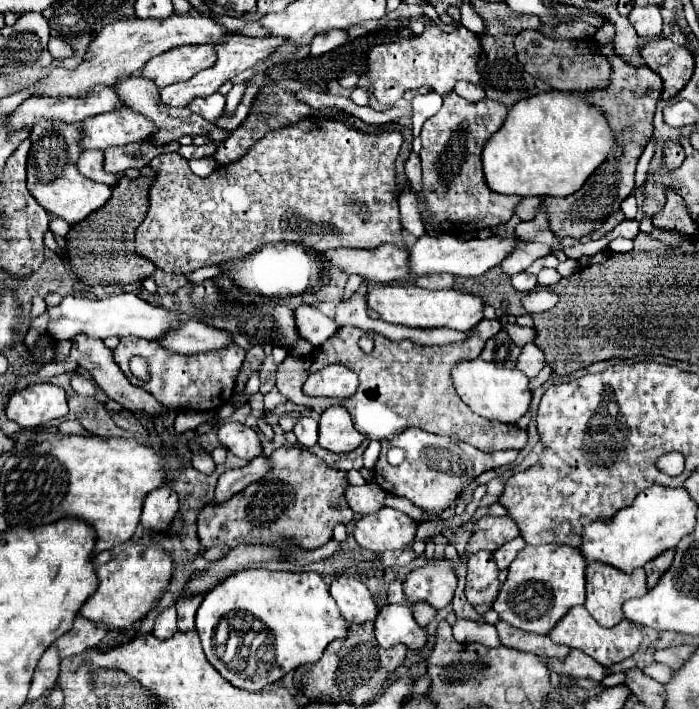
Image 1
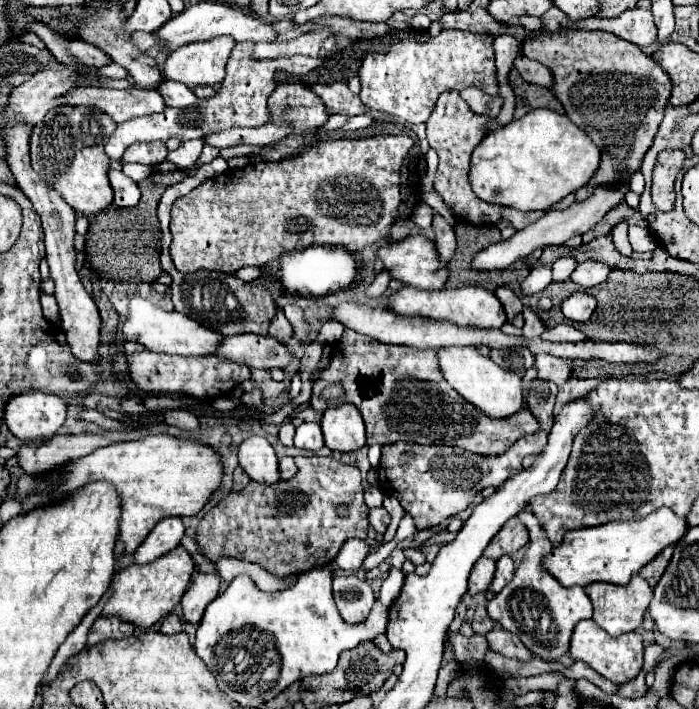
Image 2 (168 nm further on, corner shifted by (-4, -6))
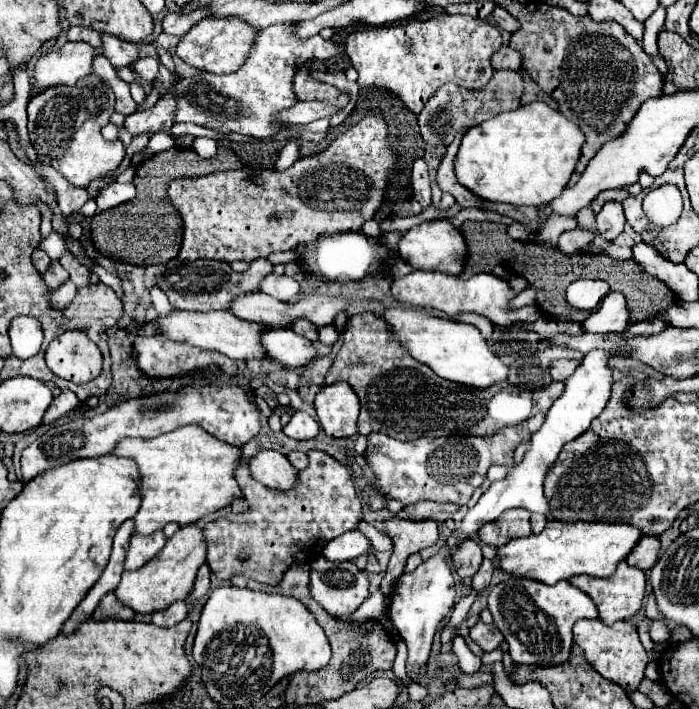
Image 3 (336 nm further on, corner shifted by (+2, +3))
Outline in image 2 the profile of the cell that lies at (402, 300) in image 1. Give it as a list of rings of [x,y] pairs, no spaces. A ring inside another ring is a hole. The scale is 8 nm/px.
[[[401,287],[389,297],[389,309],[403,317],[427,317],[437,321],[451,321],[453,325],[471,325],[475,329],[499,329],[505,323],[505,311],[499,299],[483,287],[461,287],[441,291],[419,291],[415,287]]]

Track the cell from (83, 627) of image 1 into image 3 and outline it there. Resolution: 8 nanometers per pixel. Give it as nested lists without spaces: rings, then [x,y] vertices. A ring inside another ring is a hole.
[[[113,592],[105,594],[99,602],[99,606],[93,612],[93,620],[105,620],[105,618],[119,618],[119,620],[133,620],[135,612],[125,606],[123,602],[117,600],[117,596]]]

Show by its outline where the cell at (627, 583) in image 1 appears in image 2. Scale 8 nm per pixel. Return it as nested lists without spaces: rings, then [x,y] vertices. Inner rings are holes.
[[[635,575],[631,577],[631,581],[627,585],[613,585],[613,583],[591,583],[585,587],[589,599],[593,601],[593,621],[605,629],[611,637],[619,637],[627,631],[635,631],[645,615],[647,605],[653,599],[653,589],[649,587],[649,583]]]

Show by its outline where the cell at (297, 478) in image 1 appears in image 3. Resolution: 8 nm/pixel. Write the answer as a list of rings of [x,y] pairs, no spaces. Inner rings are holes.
[[[255,438],[241,449],[241,468],[237,470],[237,482],[245,494],[245,500],[249,502],[249,510],[243,514],[229,512],[217,522],[209,522],[205,526],[203,532],[207,538],[207,564],[211,572],[221,580],[243,574],[261,584],[277,586],[287,566],[313,562],[317,556],[321,556],[323,544],[327,544],[335,536],[355,530],[361,520],[363,506],[355,494],[349,470],[325,452],[307,452],[309,466],[299,472],[297,488],[279,494],[277,490],[269,490],[267,486],[251,478],[247,463],[253,458],[253,454],[261,450],[259,440]],[[241,550],[249,552],[249,558],[245,562],[237,558]]]

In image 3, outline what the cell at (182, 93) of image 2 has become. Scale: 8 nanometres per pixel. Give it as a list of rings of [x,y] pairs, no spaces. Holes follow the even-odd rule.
[[[139,58],[135,64],[131,64],[131,68],[145,82],[155,82],[159,78],[159,62],[155,58]]]

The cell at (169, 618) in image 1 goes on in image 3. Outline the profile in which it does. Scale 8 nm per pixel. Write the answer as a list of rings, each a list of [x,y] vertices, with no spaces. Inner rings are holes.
[[[175,602],[175,604],[171,604],[167,610],[153,612],[151,622],[153,622],[155,626],[165,626],[165,628],[171,628],[171,626],[179,624],[185,616],[187,616],[187,604],[185,604],[185,602]]]

